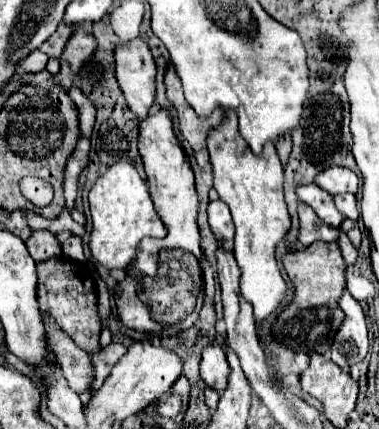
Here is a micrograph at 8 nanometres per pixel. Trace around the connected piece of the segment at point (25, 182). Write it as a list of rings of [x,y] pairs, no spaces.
[[[25,177],[25,179],[21,179],[19,181],[19,189],[37,207],[45,207],[53,199],[51,183],[47,183],[45,179],[39,179],[39,177]]]

